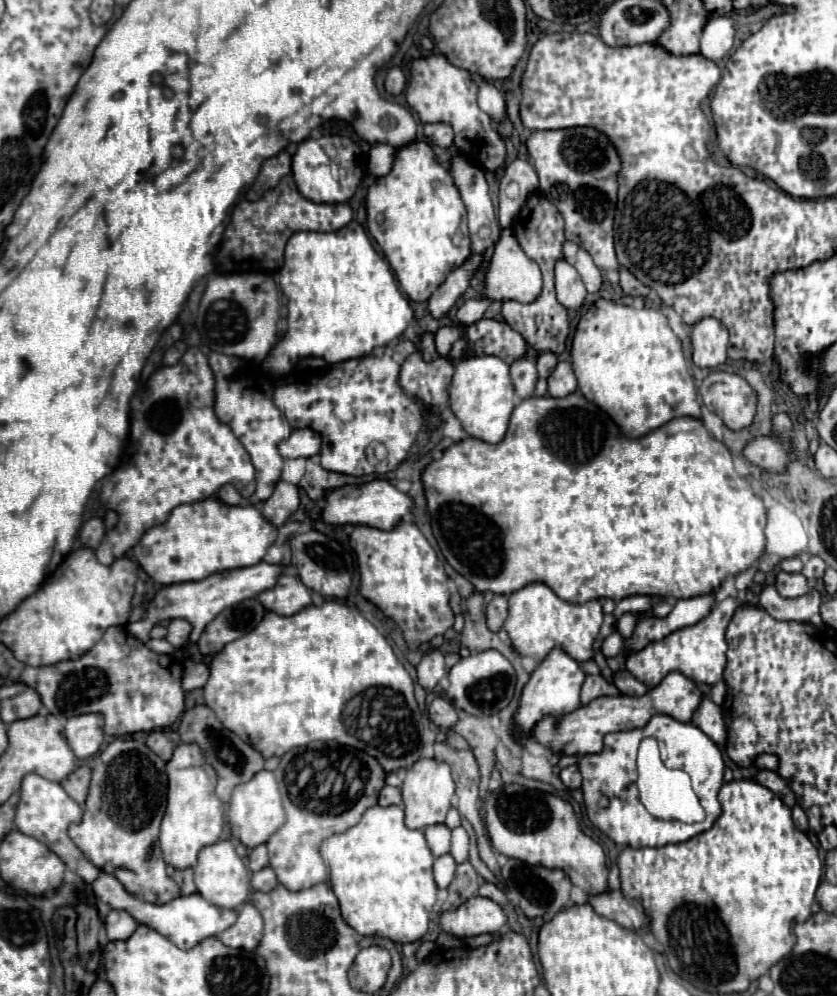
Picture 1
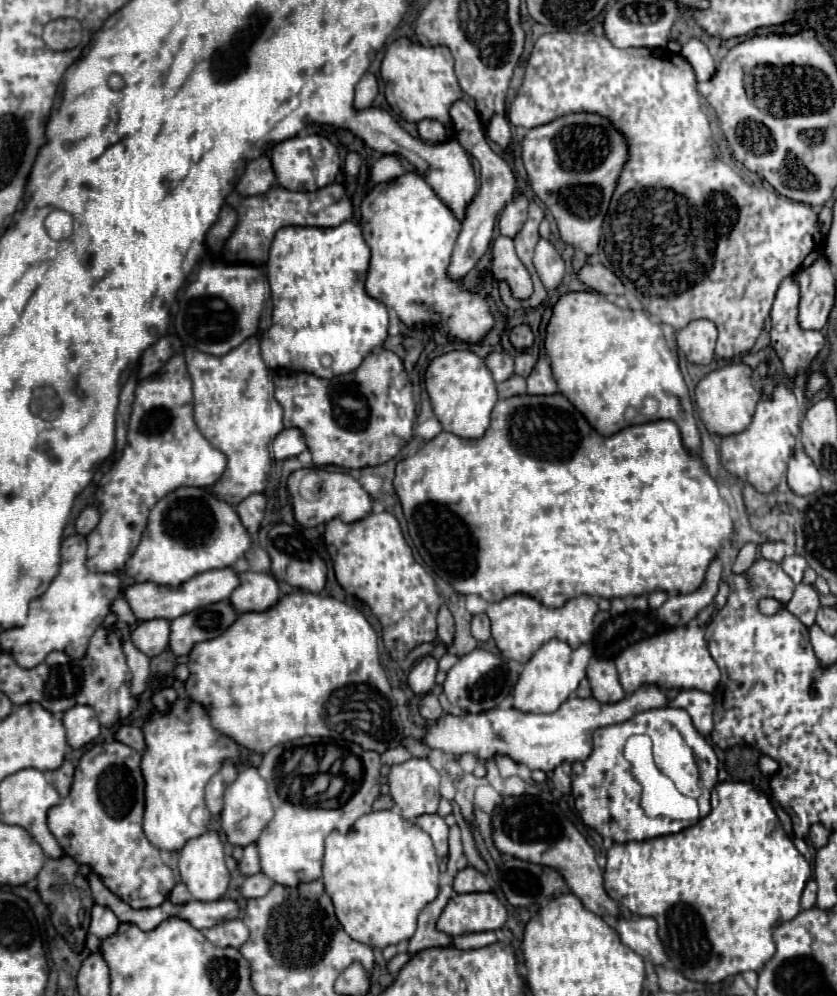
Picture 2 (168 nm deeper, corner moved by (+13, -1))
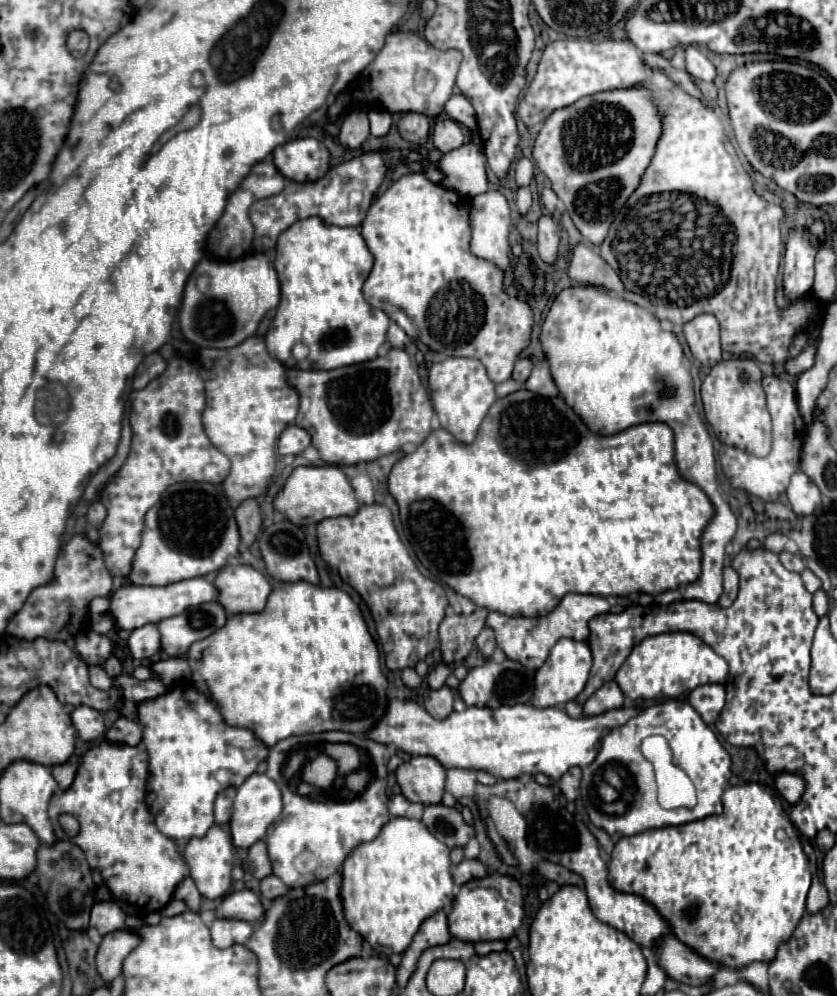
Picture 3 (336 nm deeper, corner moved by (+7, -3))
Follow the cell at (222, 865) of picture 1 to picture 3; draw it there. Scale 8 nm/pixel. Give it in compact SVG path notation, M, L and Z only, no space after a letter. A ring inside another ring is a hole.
M212 825L212 829L208 829L208 833L204 837L192 837L186 845L184 851L184 859L186 865L190 867L190 877L194 879L198 891L206 897L206 899L218 899L222 897L230 883L230 871L232 871L232 863L234 863L234 845L232 845L232 837L228 833L228 829L220 827L220 825Z

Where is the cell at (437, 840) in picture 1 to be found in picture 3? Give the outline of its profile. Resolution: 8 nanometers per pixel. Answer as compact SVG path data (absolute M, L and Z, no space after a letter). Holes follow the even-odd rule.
M428 805L422 815L422 823L428 827L428 831L438 839L444 841L444 845L452 847L464 847L470 837L474 837L474 827L468 825L460 811L456 807L446 805Z

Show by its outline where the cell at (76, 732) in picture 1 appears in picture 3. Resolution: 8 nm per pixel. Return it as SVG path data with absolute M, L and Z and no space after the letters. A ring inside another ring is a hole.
M76 707L72 713L72 723L78 731L78 735L82 737L82 741L94 741L98 737L104 735L106 725L104 725L104 717L100 711L90 709L90 707Z

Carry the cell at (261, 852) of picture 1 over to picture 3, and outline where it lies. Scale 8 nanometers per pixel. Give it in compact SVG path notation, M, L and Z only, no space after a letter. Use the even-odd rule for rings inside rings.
M258 841L256 845L252 845L248 849L248 863L250 863L250 871L256 879L264 879L264 877L272 875L272 863L270 863L264 841Z

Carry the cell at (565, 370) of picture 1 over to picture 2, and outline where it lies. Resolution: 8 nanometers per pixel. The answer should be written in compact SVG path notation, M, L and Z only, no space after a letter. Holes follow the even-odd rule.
M542 357L538 359L536 367L532 369L528 377L528 393L530 395L554 395L558 391L558 385L554 383L552 371L550 371L550 359Z

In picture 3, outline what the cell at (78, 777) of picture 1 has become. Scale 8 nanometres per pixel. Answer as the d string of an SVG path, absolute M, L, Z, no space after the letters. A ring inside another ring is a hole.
M72 755L66 763L52 767L52 775L54 775L54 779L62 791L72 785L72 781L76 777L76 769L78 769L78 757L76 755Z

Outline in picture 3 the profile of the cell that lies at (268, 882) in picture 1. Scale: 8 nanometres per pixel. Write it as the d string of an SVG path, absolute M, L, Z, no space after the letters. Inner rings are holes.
M268 875L266 879L260 881L260 893L262 893L262 897L266 897L266 899L282 897L286 891L288 891L288 887L286 887L276 875Z

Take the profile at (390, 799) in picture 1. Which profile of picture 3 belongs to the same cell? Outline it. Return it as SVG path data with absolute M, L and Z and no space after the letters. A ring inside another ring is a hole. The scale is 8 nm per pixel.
M394 795L394 797L390 799L390 803L388 803L388 809L390 809L392 817L402 817L402 815L406 813L408 805L410 805L410 801L408 801L404 795Z

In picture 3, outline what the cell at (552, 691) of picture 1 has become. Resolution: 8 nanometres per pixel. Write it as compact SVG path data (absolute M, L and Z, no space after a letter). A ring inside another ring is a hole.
M560 639L546 659L546 663L536 671L536 689L534 689L534 705L536 707L558 707L572 701L586 685L592 667L592 653L586 641Z

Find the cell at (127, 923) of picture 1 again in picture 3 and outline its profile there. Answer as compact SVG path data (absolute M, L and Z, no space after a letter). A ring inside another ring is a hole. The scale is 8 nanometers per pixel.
M104 901L104 903L96 903L92 907L92 915L90 915L90 925L98 929L100 935L112 933L116 929L124 927L124 911L114 903L114 901Z

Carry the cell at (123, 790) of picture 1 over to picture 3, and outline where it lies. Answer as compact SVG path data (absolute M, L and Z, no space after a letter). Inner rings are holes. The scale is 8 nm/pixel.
M100 743L86 751L76 779L66 791L58 791L50 801L50 815L70 813L80 823L80 833L72 837L92 869L98 869L108 889L126 915L146 917L164 909L178 883L188 875L176 843L154 825L154 815L146 803L148 753L118 743Z

